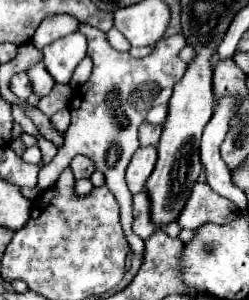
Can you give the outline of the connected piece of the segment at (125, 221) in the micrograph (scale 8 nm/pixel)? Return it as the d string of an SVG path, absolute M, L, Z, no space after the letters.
M80 24L78 32L82 32L88 38L88 56L94 62L92 76L88 78L86 84L82 84L76 90L76 96L70 102L72 124L66 130L64 146L58 150L56 158L40 170L38 186L48 190L50 186L54 186L56 178L72 162L74 156L78 154L88 156L96 166L96 170L100 170L106 176L106 186L120 204L120 224L132 252L142 254L144 240L136 238L136 234L132 232L132 192L126 186L124 172L130 158L140 146L138 126L146 120L150 108L166 104L170 100L174 84L180 82L180 78L186 72L186 62L182 62L178 56L180 48L186 46L186 38L182 34L162 38L150 56L132 58L128 52L118 52L116 48L112 48L106 40L106 34L94 26Z

